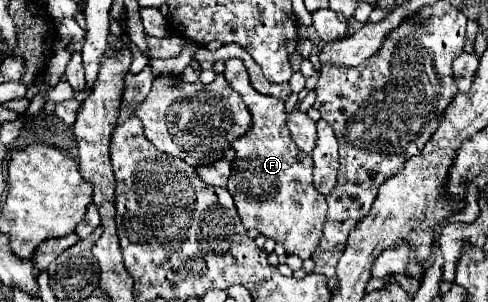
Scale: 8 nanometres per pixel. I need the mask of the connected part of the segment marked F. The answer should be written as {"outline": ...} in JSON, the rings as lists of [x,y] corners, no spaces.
{"outline":[[[227,59],[223,75],[243,97],[253,117],[251,129],[231,145],[235,149],[235,159],[231,163],[227,191],[235,201],[237,213],[245,229],[257,229],[261,235],[281,243],[287,255],[309,259],[319,247],[327,215],[325,195],[313,185],[313,159],[293,143],[283,101],[257,93],[249,83],[243,61]]]}

